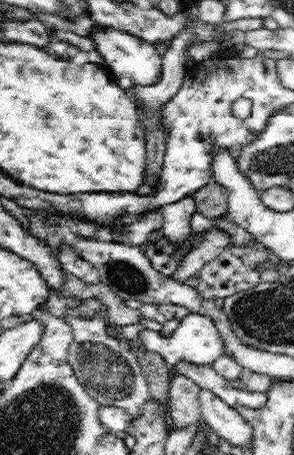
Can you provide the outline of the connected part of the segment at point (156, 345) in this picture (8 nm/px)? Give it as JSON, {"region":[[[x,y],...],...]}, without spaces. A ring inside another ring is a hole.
{"region":[[[188,313],[180,321],[177,329],[174,329],[169,337],[164,337],[162,333],[143,329],[138,335],[144,349],[159,353],[164,361],[174,369],[175,365],[185,361],[192,365],[213,366],[213,363],[221,356],[226,354],[224,339],[219,334],[220,331],[216,328],[214,322],[209,317],[198,315],[197,313]]]}

